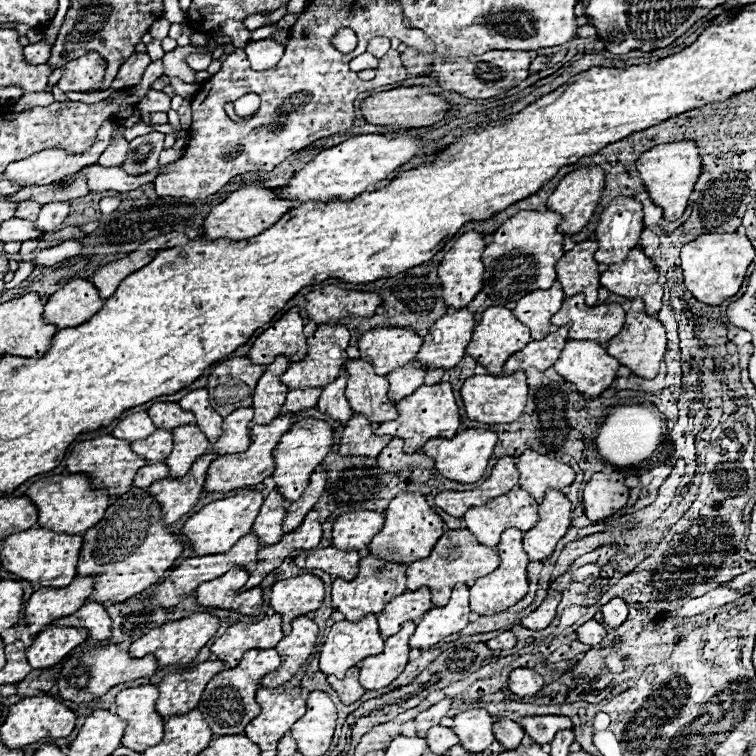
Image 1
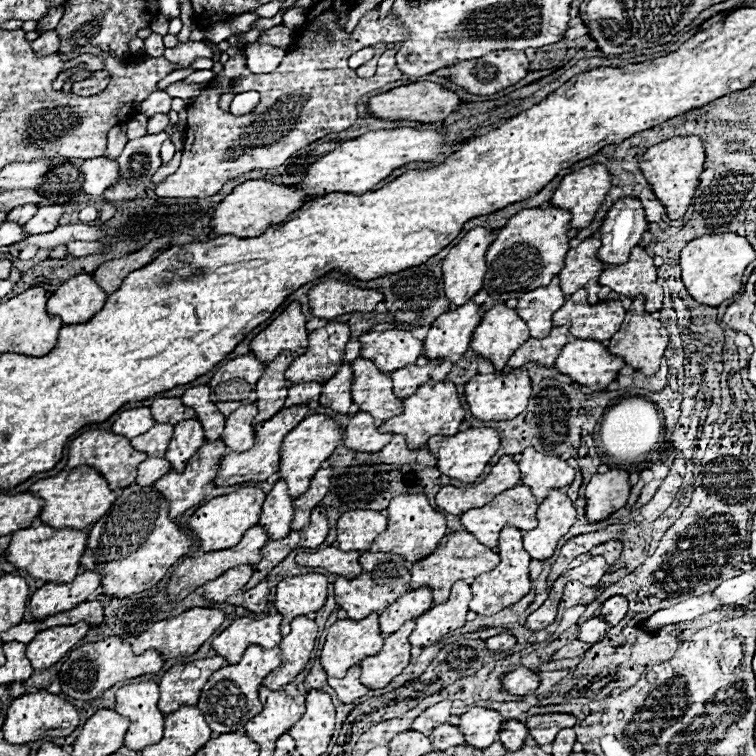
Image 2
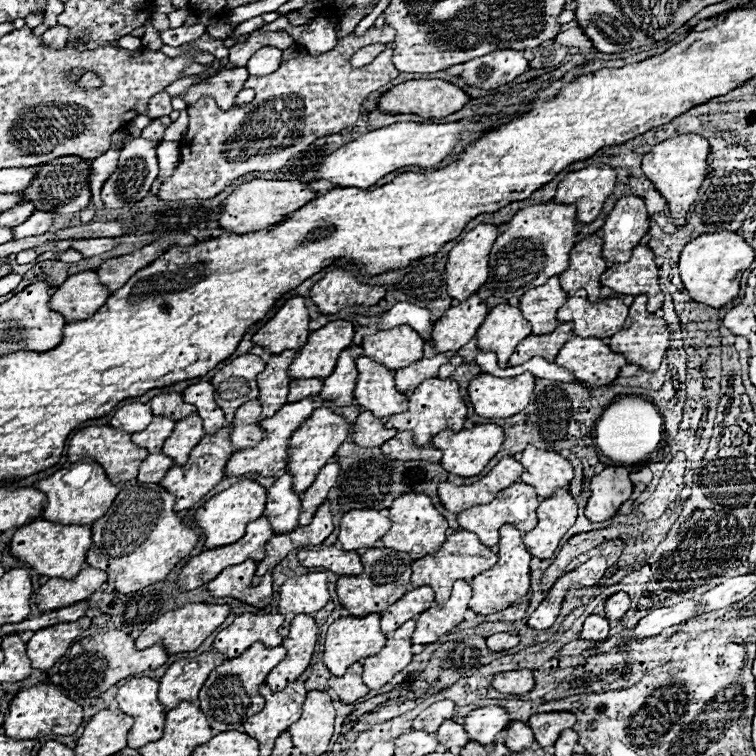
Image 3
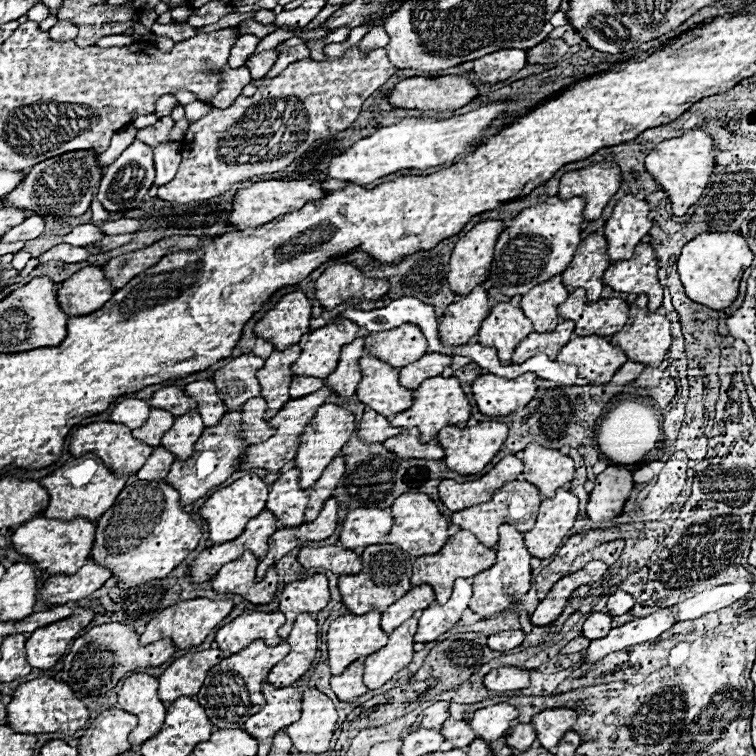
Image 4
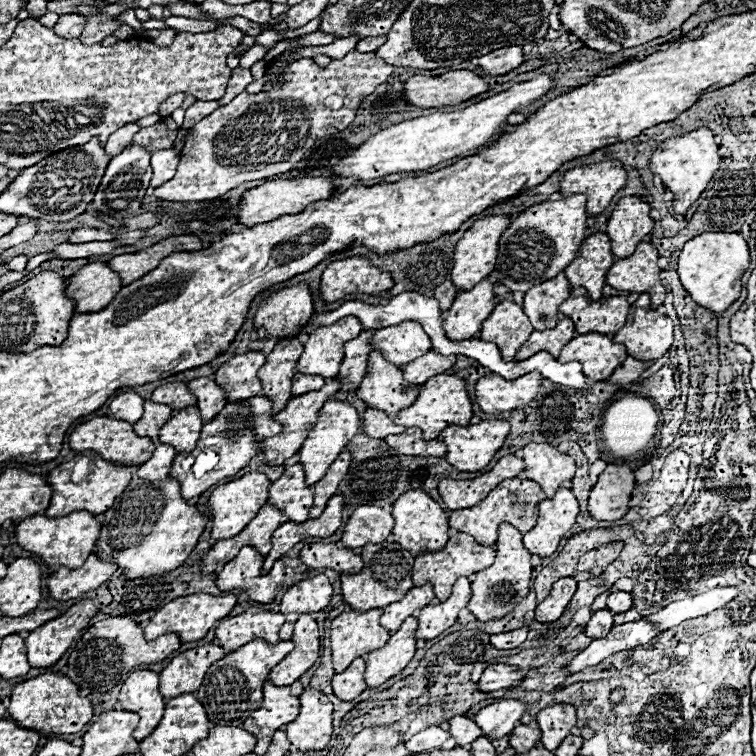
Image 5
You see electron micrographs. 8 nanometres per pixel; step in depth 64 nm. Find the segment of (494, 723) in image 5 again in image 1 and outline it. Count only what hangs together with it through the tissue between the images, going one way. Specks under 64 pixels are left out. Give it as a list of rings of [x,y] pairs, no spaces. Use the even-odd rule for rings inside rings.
[[[472,708],[456,714],[452,720],[454,720],[452,730],[460,738],[460,746],[464,746],[466,752],[470,754],[484,752],[494,742],[492,734],[494,716],[490,716],[486,710]]]

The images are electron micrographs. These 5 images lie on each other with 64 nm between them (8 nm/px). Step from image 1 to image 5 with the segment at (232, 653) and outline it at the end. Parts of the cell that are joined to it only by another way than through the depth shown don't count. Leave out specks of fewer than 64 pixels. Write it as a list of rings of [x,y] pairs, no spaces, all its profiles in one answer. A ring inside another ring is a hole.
[[[248,608],[240,616],[222,620],[216,628],[216,640],[226,650],[226,654],[238,650],[246,642],[256,638],[266,640],[268,644],[278,644],[278,630],[286,622],[286,616],[280,612],[266,612],[258,608]]]

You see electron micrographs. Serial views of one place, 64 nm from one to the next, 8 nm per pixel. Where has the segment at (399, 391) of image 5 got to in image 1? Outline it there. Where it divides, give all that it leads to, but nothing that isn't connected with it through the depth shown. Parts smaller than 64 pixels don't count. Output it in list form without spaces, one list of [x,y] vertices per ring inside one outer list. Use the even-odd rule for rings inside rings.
[[[348,360],[344,370],[348,372],[346,398],[356,414],[362,414],[376,424],[384,424],[398,416],[396,406],[388,400],[386,376],[378,376],[364,360]]]

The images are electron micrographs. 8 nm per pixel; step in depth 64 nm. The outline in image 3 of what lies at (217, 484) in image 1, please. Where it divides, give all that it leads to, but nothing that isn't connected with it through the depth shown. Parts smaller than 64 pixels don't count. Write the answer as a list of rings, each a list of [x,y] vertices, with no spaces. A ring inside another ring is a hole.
[[[300,400],[298,404],[286,404],[284,408],[278,410],[278,414],[274,414],[272,418],[266,418],[260,422],[262,430],[266,432],[266,438],[262,442],[258,442],[254,448],[248,450],[238,450],[232,454],[232,458],[226,464],[226,474],[224,478],[234,478],[234,476],[244,476],[244,474],[258,474],[258,476],[274,476],[278,470],[284,470],[286,462],[288,462],[288,440],[294,434],[294,430],[300,428],[300,424],[314,412],[316,408],[316,400]]]

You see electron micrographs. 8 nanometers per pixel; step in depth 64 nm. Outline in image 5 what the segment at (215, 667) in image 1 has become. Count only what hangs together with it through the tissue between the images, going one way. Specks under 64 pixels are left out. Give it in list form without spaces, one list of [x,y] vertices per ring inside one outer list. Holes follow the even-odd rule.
[[[206,644],[202,648],[186,650],[178,654],[162,672],[160,672],[160,694],[166,700],[182,692],[196,692],[204,680],[206,670],[214,660],[222,660],[226,652],[220,646]]]

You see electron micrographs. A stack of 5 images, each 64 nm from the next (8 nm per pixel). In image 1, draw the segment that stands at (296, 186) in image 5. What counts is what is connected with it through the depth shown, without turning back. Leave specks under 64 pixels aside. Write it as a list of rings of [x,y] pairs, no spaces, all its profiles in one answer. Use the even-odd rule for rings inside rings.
[[[242,186],[234,194],[230,194],[222,204],[214,206],[204,220],[204,240],[250,240],[258,236],[258,232],[276,224],[290,208],[294,208],[294,200],[276,200],[274,190],[258,188],[258,186]]]

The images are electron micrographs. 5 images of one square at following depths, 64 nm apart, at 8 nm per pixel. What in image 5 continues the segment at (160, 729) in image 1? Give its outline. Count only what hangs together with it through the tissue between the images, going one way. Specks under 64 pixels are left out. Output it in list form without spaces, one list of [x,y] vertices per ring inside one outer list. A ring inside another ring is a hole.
[[[150,670],[132,672],[120,690],[118,702],[122,710],[130,710],[140,716],[140,724],[132,736],[138,742],[150,736],[150,732],[160,724],[165,709],[164,698],[158,692],[158,674]]]

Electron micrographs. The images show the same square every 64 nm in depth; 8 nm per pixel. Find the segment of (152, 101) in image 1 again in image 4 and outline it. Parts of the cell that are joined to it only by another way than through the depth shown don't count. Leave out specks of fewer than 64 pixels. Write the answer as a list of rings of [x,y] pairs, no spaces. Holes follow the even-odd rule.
[[[164,94],[164,96],[160,96],[160,98],[156,100],[154,114],[156,114],[158,118],[162,118],[162,116],[170,116],[170,112],[174,110],[174,104],[176,104],[176,98],[170,96],[170,94]]]

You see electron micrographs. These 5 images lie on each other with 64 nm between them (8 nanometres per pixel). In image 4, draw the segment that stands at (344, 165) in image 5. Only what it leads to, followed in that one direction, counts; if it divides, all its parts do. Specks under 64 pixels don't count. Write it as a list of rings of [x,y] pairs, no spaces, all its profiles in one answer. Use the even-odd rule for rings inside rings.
[[[492,102],[484,108],[478,108],[474,112],[438,120],[438,118],[404,118],[392,126],[378,128],[372,136],[366,136],[352,144],[342,154],[334,156],[328,166],[328,178],[344,180],[350,184],[366,186],[386,174],[392,174],[396,170],[404,168],[418,168],[426,170],[430,166],[444,164],[446,160],[454,160],[464,150],[470,150],[482,140],[482,132],[488,130],[490,122],[496,120],[508,102]]]

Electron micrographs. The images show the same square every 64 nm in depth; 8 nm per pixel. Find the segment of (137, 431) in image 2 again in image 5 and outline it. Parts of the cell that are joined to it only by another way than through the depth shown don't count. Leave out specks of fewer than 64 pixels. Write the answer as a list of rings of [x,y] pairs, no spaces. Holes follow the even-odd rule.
[[[122,390],[118,396],[114,396],[110,410],[112,410],[112,416],[116,420],[136,424],[144,414],[144,398],[140,398],[132,390]]]

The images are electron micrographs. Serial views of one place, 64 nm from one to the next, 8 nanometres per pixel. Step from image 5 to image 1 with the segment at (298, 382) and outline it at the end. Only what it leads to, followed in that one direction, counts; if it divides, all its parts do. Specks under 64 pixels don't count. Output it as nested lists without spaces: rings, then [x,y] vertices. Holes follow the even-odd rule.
[[[306,388],[306,390],[290,390],[286,404],[280,408],[280,414],[296,414],[308,408],[314,408],[320,398],[320,388]]]

